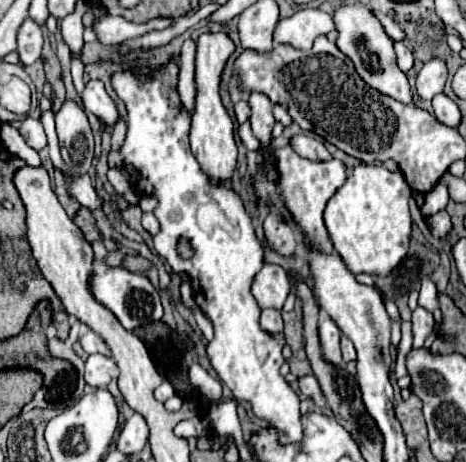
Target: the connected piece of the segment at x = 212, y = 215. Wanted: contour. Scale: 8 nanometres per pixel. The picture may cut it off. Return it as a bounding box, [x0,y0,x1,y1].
[107,58,301,442]

